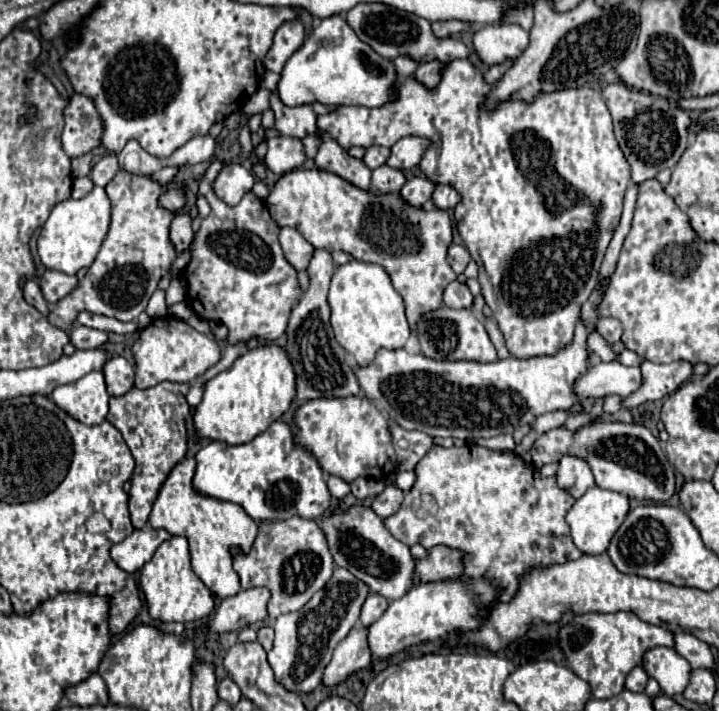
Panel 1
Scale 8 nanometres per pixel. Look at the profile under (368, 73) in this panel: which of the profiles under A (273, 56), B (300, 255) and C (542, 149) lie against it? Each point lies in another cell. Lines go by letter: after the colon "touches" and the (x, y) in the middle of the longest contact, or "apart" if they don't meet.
A: touches (293, 53)
B: apart
C: touches (373, 107)

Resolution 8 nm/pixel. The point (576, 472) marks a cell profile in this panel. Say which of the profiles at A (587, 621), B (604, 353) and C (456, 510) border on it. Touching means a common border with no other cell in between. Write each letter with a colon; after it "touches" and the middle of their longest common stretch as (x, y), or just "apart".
A: apart
B: apart
C: touches (563, 489)

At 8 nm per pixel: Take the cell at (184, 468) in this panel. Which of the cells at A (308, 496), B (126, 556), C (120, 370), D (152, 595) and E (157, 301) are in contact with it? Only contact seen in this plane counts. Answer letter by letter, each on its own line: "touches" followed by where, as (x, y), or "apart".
A: touches (218, 499)
B: touches (159, 528)
C: apart
D: touches (191, 564)
E: apart

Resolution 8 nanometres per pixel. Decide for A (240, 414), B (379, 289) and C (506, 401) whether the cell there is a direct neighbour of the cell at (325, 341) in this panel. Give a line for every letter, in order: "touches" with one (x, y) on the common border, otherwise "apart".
A: touches (293, 371)
B: touches (331, 324)
C: touches (358, 381)

